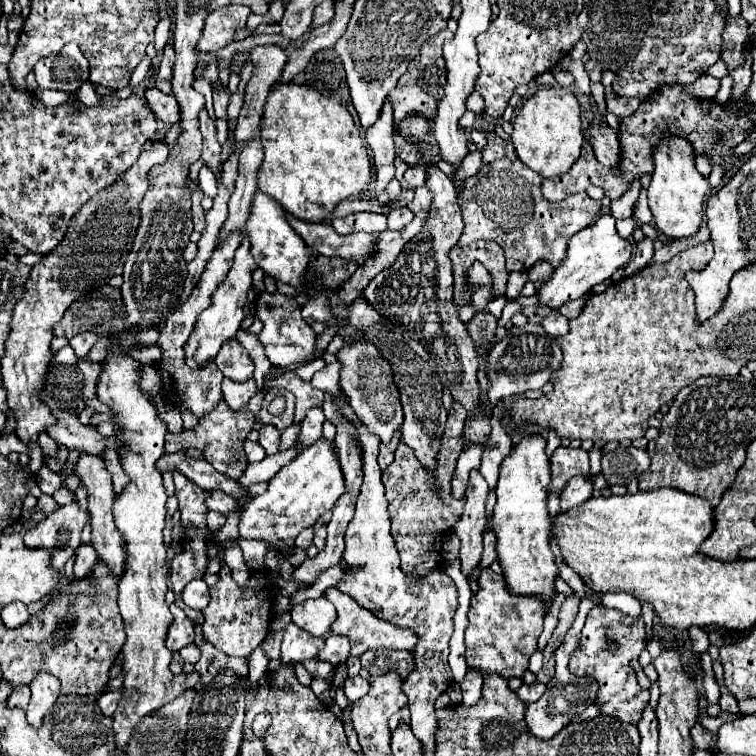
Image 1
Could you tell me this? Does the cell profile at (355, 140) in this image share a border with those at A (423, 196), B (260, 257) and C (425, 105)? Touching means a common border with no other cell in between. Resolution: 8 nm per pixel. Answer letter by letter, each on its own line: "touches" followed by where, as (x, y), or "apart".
A: apart
B: touches (273, 198)
C: apart

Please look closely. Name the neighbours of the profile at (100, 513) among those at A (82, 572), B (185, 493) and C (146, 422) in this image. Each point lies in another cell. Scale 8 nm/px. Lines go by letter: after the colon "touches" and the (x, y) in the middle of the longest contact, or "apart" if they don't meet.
A: touches (94, 551)
B: apart
C: touches (121, 534)

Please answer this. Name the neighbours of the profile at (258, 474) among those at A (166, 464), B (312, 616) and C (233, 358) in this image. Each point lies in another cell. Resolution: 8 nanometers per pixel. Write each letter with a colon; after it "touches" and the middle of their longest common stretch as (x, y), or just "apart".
A: touches (240, 484)
B: apart
C: apart

